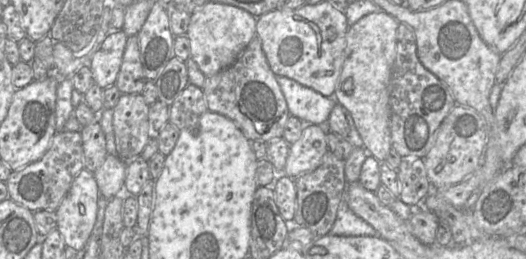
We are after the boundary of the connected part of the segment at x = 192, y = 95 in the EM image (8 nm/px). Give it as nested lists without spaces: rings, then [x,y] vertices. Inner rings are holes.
[[[188,84],[180,96],[169,106],[169,123],[179,130],[195,126],[200,116],[208,111],[202,88]]]

